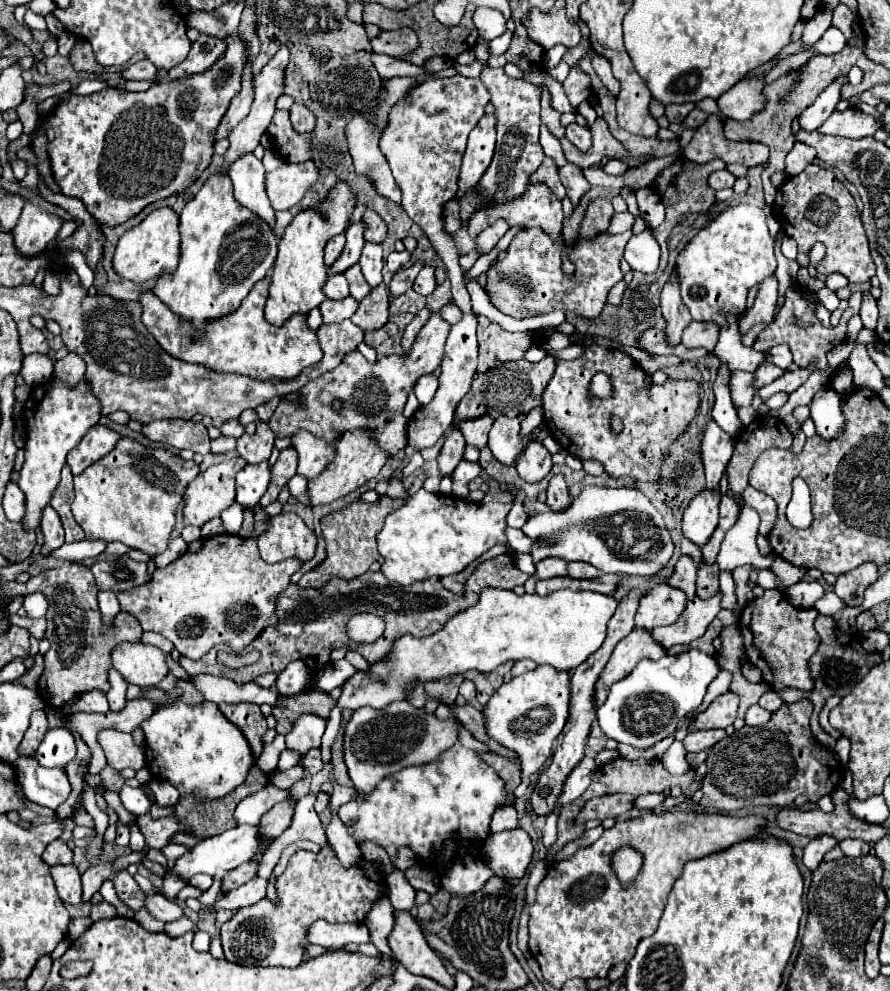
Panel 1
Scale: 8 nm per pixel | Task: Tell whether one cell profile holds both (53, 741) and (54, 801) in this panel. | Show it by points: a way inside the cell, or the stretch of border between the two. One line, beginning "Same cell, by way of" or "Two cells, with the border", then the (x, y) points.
Two cells, with the border (35, 757), (36, 760), (38, 760), (38, 762), (42, 766), (50, 768), (62, 767), (64, 769)

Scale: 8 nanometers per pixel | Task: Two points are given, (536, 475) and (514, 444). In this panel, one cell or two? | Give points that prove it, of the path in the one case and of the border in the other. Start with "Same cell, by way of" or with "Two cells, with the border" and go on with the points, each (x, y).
Two cells, with the border (515, 467), (517, 465), (518, 458), (520, 456), (523, 456), (523, 453), (525, 452), (528, 444), (530, 442), (536, 442), (539, 440)

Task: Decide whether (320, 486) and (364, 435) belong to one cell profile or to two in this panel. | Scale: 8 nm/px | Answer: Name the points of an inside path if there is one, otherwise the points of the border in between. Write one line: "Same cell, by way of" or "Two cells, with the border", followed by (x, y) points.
Same cell, by way of (353, 465)

